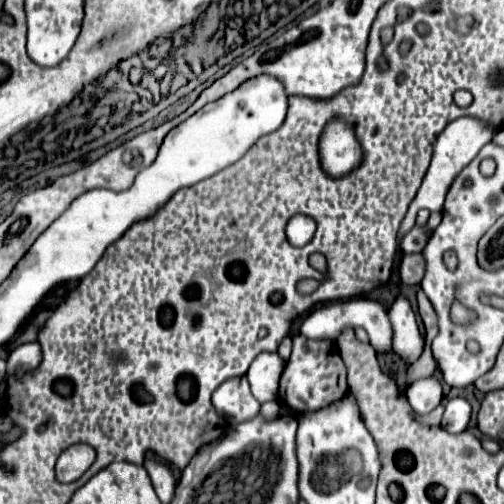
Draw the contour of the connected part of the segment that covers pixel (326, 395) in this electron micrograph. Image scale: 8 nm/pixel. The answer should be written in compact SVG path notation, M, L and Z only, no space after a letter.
M294 335L292 355L280 377L280 397L278 401L286 405L292 413L306 413L306 411L320 411L348 395L346 383L346 367L338 353L336 343L332 341L312 341L304 335Z

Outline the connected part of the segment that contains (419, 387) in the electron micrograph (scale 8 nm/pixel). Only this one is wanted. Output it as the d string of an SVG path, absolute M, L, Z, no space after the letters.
M434 377L418 379L406 389L408 401L414 411L434 411L442 401L442 385Z

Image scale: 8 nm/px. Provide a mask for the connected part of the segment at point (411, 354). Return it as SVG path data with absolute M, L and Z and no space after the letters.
M402 295L398 296L388 309L388 316L394 331L394 351L408 363L414 363L422 355L424 339L420 337L410 301Z

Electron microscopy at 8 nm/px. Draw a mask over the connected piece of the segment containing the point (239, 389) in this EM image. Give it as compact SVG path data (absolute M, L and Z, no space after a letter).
M232 377L222 383L214 391L212 403L216 411L226 417L228 423L242 423L254 419L260 411L260 403L256 403L256 399L252 397L246 377Z

